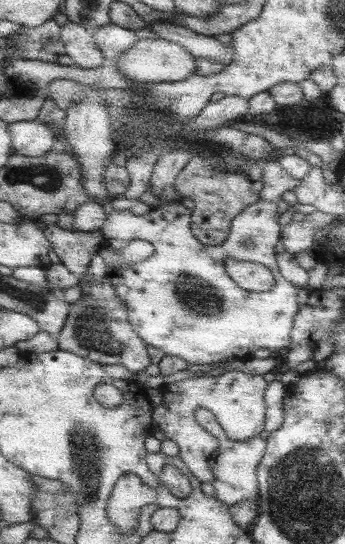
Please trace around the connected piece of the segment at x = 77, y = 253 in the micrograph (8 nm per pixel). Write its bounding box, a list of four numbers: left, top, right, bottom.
[36,220,104,280]

